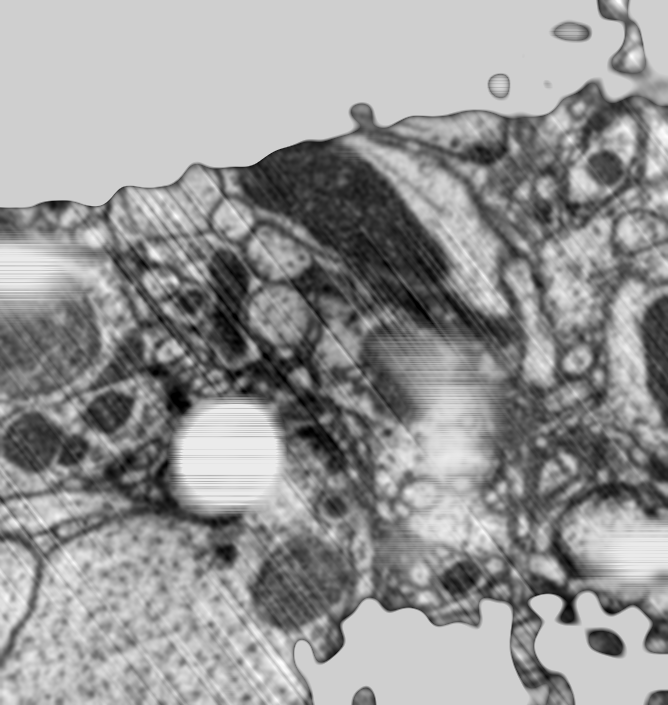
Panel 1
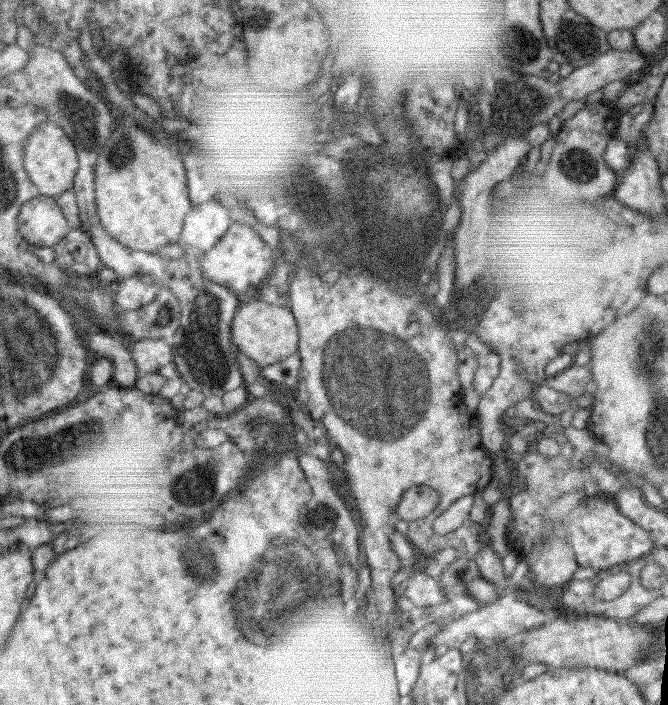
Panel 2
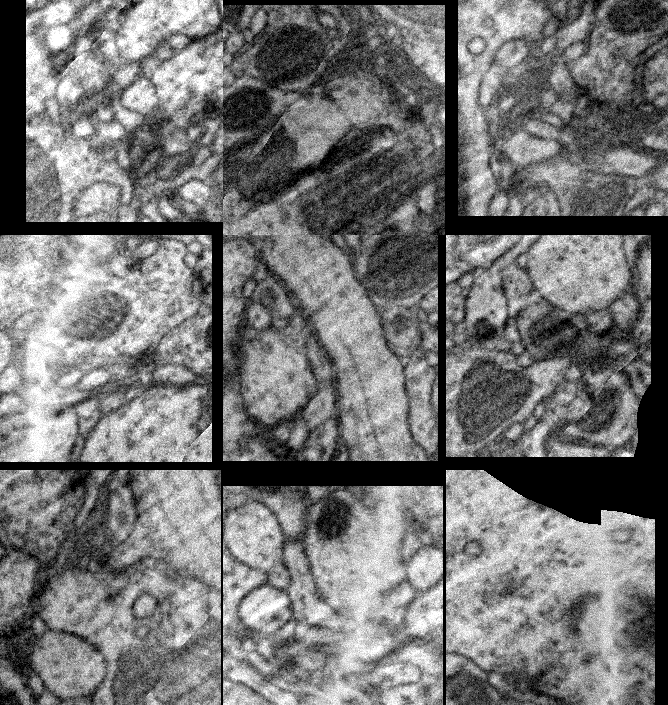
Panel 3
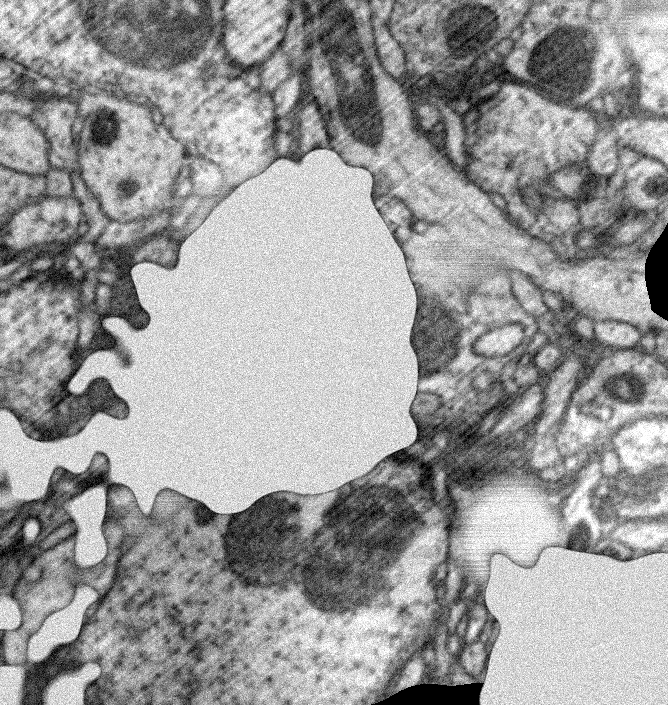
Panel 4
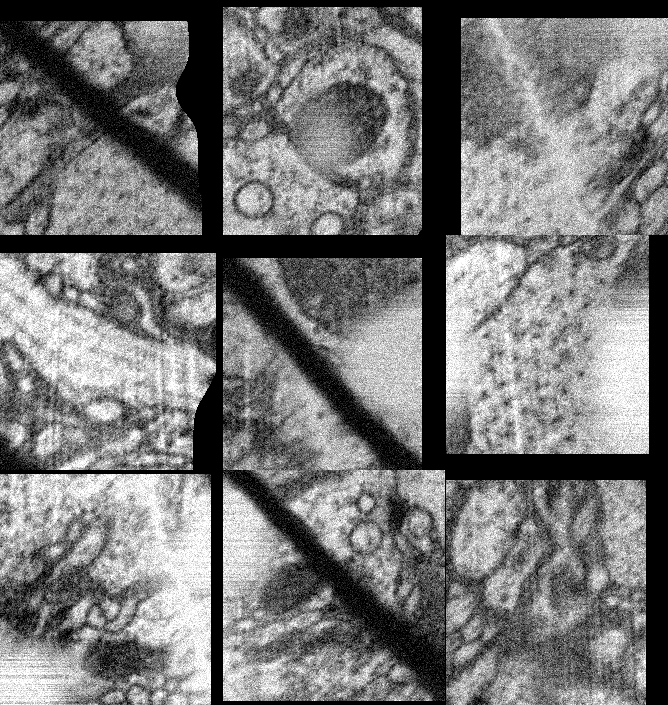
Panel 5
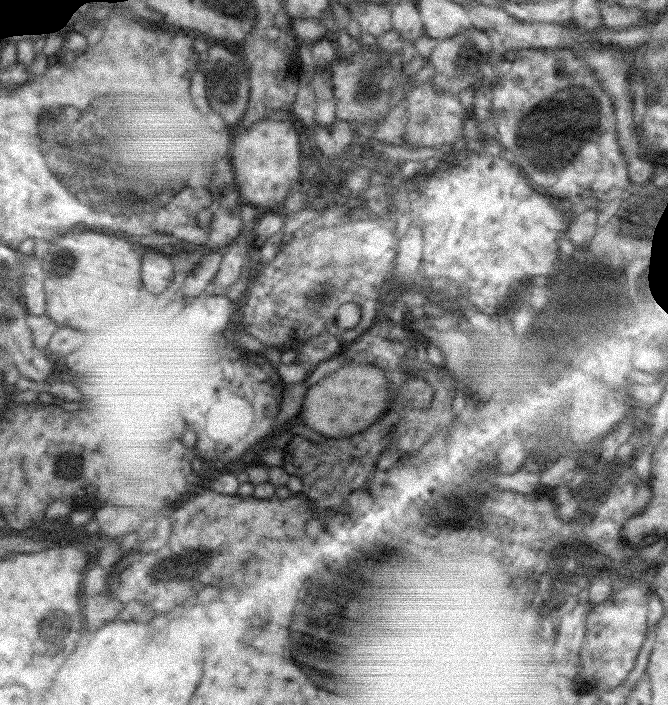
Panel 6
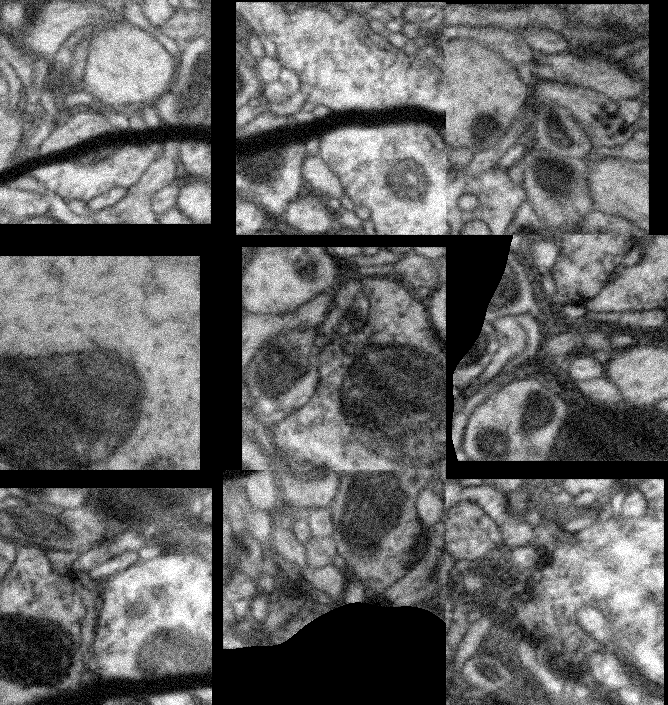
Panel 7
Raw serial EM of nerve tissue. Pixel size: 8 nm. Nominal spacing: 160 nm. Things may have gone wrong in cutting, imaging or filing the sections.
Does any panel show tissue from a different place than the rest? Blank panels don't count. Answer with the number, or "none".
none

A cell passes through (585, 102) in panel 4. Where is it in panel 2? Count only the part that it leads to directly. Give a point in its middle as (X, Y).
(576, 173)

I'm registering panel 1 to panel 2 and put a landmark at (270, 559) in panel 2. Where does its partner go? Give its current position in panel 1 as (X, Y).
(284, 543)

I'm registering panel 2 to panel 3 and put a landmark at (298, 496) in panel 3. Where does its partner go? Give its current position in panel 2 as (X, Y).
(89, 109)

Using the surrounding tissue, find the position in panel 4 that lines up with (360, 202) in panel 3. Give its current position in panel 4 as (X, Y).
(360, 568)

